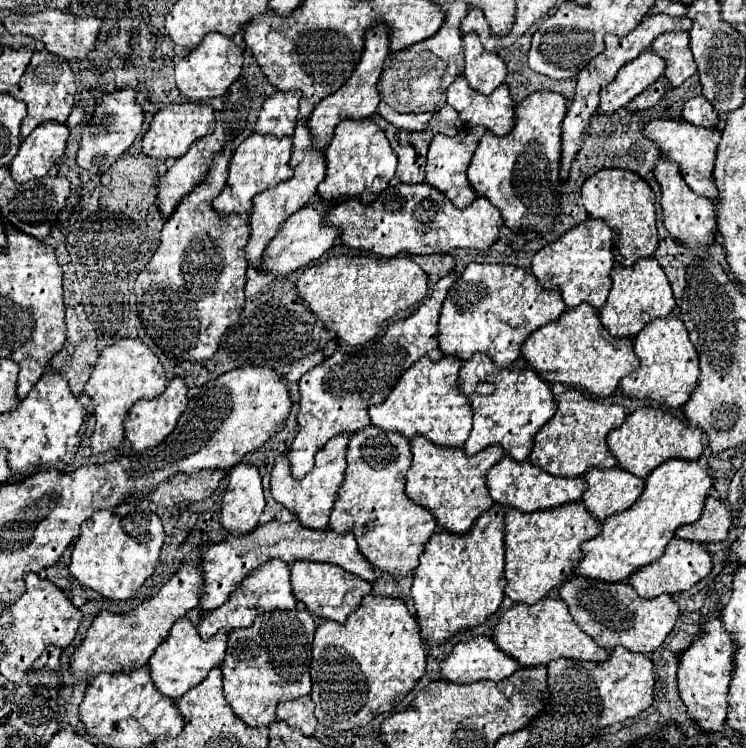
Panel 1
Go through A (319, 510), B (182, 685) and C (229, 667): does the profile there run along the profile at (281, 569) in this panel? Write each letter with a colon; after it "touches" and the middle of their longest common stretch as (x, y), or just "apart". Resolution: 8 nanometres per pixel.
A: apart
B: touches (212, 635)
C: touches (259, 614)

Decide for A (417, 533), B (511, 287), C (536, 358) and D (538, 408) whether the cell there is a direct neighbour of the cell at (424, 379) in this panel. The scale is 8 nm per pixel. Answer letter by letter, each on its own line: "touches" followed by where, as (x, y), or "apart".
A: touches (390, 430)
B: touches (456, 356)
C: apart
D: touches (468, 400)

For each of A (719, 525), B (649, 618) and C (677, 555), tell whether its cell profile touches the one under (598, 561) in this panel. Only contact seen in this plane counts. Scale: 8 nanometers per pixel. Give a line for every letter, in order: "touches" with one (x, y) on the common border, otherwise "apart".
A: touches (694, 521)
B: touches (600, 579)
C: touches (652, 561)

